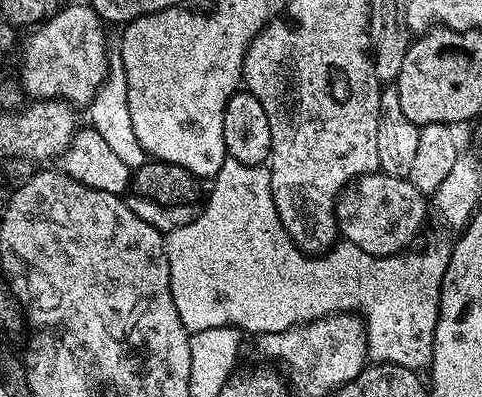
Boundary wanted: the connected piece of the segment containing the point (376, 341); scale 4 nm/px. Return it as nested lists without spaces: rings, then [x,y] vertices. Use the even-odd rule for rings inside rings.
[[[229,159],[221,167],[221,171],[217,171],[212,185],[215,186],[211,189],[211,198],[208,199],[207,206],[204,209],[198,210],[195,220],[185,223],[185,227],[177,227],[173,232],[166,234],[165,237],[165,256],[169,259],[169,279],[171,280],[173,303],[181,315],[181,323],[187,330],[198,331],[229,325],[236,330],[248,329],[251,335],[284,333],[285,330],[291,329],[294,325],[306,325],[307,322],[315,321],[318,317],[328,317],[331,313],[352,312],[362,317],[363,324],[367,326],[367,352],[372,362],[400,365],[416,371],[426,370],[430,366],[435,328],[439,318],[441,283],[445,279],[445,271],[449,267],[449,259],[451,258],[452,242],[450,240],[435,241],[432,245],[425,246],[424,249],[416,248],[414,251],[391,253],[388,257],[369,255],[365,251],[361,251],[361,247],[350,243],[336,243],[322,255],[308,255],[296,247],[293,239],[287,234],[283,226],[281,215],[277,213],[277,207],[273,203],[270,168],[263,165],[246,165],[240,161]]]

